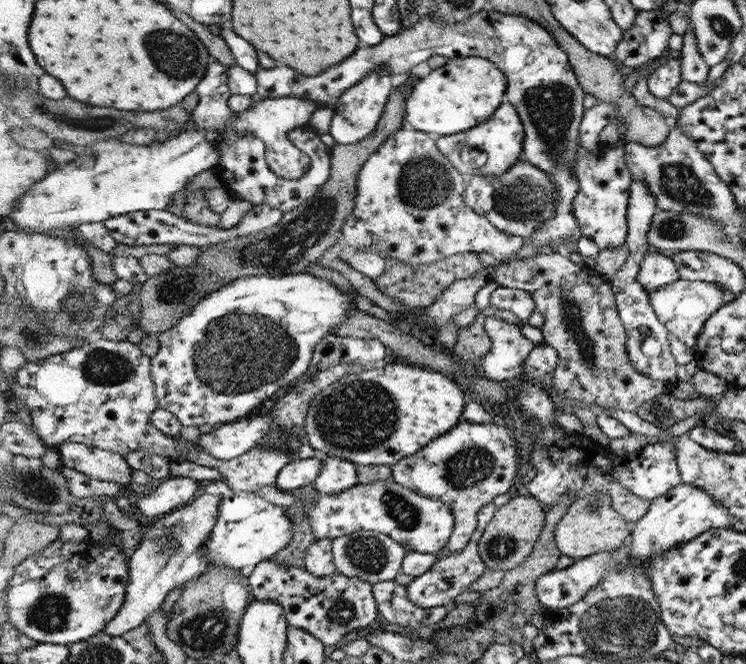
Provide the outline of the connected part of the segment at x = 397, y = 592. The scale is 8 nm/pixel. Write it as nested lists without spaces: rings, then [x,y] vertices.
[[[394,579],[373,585],[377,612],[384,620],[390,624],[420,628],[440,622],[447,616],[448,609],[444,607],[423,608],[413,604],[406,588],[406,585]]]

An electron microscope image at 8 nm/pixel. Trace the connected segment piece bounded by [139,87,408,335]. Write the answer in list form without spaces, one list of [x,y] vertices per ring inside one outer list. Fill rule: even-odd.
[[[394,88],[375,132],[351,145],[335,144],[332,149],[332,174],[327,184],[307,203],[284,212],[277,226],[248,235],[234,235],[226,242],[204,246],[200,248],[202,252],[199,260],[192,267],[175,266],[168,273],[151,277],[145,282],[140,292],[143,308],[139,327],[148,334],[169,332],[180,324],[180,320],[190,316],[192,308],[206,299],[206,296],[222,290],[224,284],[230,284],[236,279],[307,272],[306,267],[321,258],[324,251],[335,244],[336,232],[343,228],[346,219],[351,218],[357,196],[358,170],[386,139],[402,129],[401,104],[407,96],[407,89]]]

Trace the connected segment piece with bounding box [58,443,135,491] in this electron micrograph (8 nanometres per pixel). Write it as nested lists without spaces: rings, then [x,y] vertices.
[[[67,443],[58,450],[63,468],[75,468],[98,480],[118,482],[130,491],[135,470],[123,454],[82,443]]]

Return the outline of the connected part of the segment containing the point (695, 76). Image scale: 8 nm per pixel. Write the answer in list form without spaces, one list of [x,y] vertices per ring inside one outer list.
[[[692,28],[683,35],[683,47],[677,55],[681,60],[682,81],[700,85],[708,79],[710,67],[706,65],[701,53],[698,52],[696,36]]]

